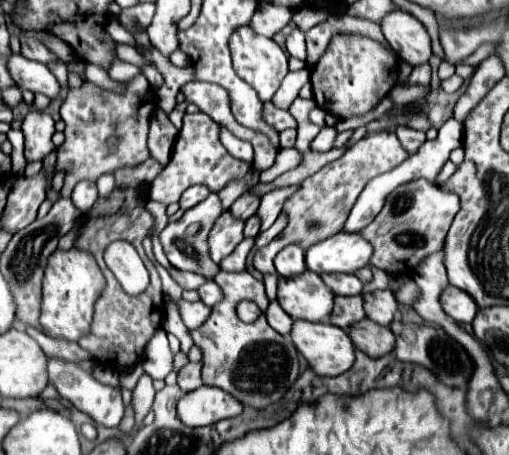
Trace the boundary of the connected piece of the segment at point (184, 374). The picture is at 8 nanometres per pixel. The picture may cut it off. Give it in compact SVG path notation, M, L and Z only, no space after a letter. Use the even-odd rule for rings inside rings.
M201 361L199 363L187 363L185 367L179 369L177 373L177 385L189 393L189 391L195 391L203 385L203 379L201 379Z

